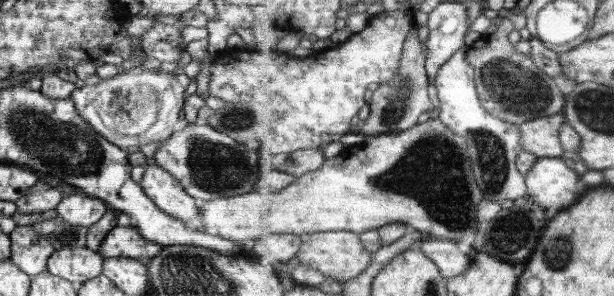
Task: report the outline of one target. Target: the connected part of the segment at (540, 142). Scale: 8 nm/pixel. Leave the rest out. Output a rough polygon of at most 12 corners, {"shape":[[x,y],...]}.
{"shape":[[565,112],[522,123],[524,146],[563,158]]}

